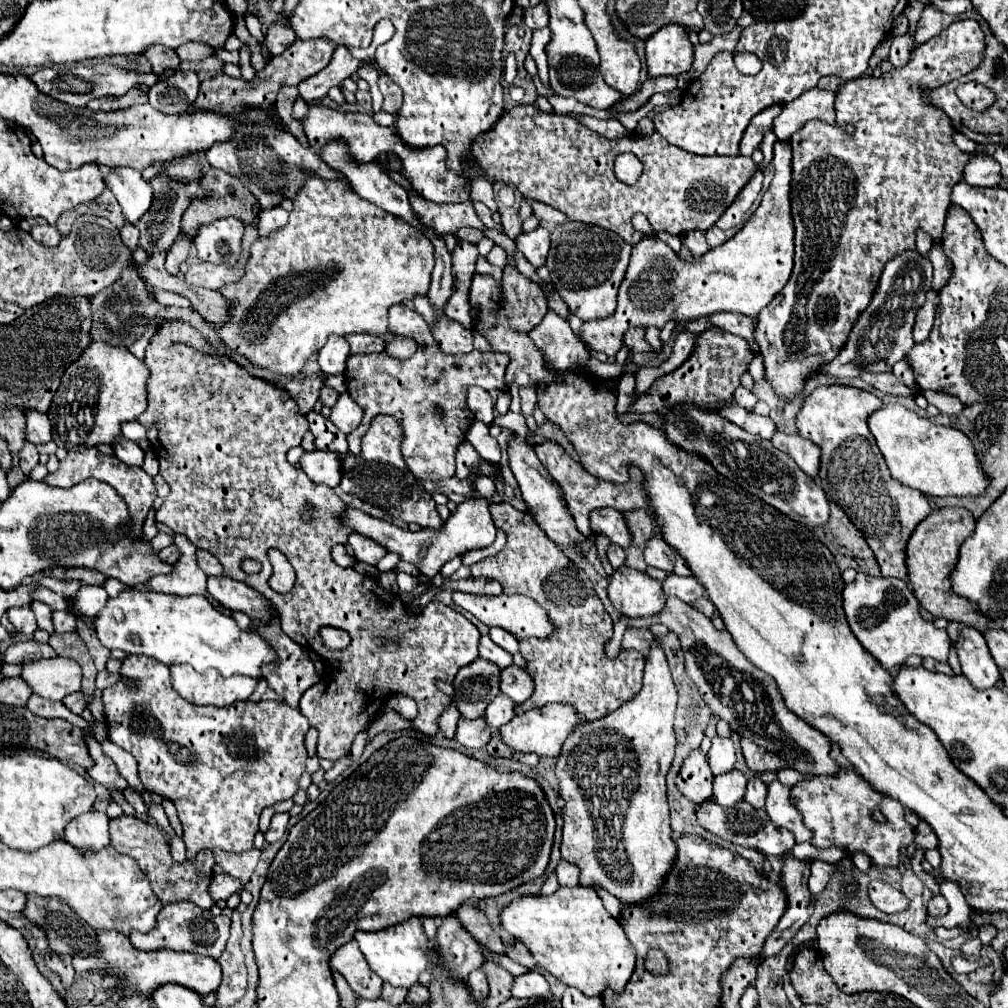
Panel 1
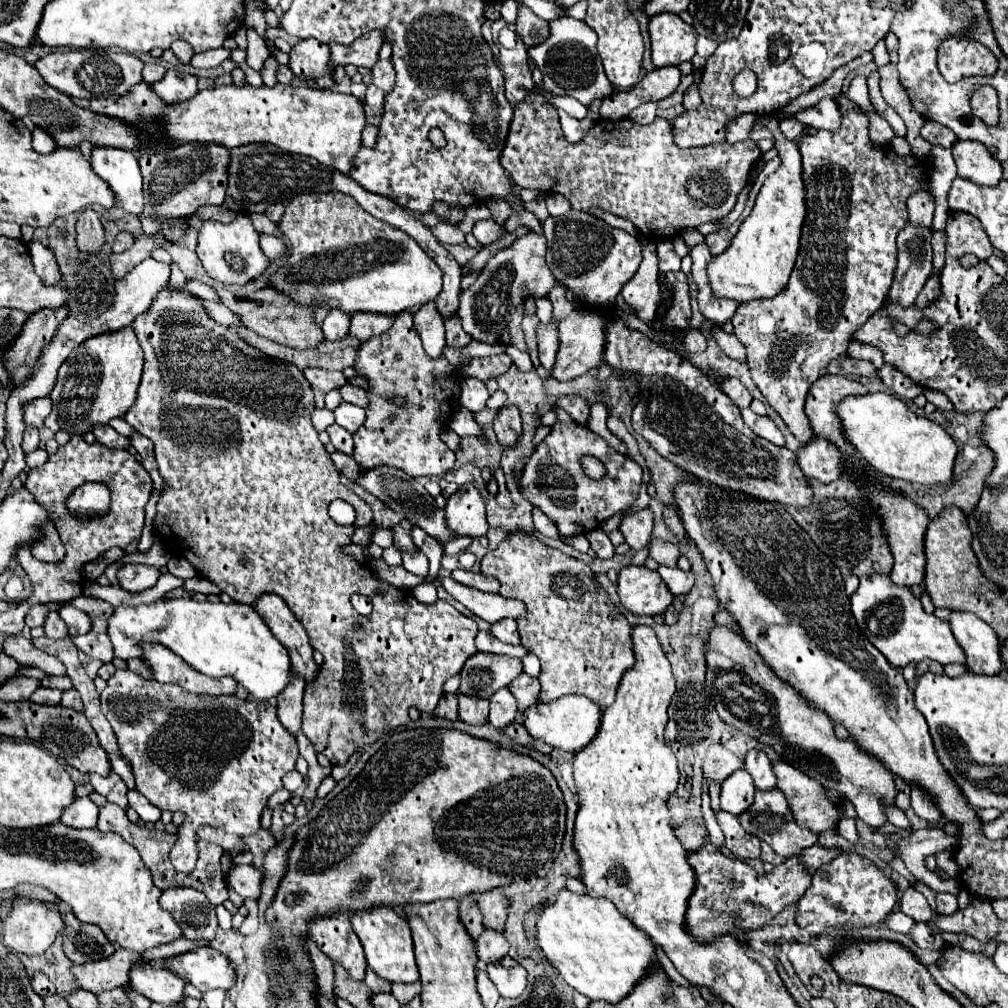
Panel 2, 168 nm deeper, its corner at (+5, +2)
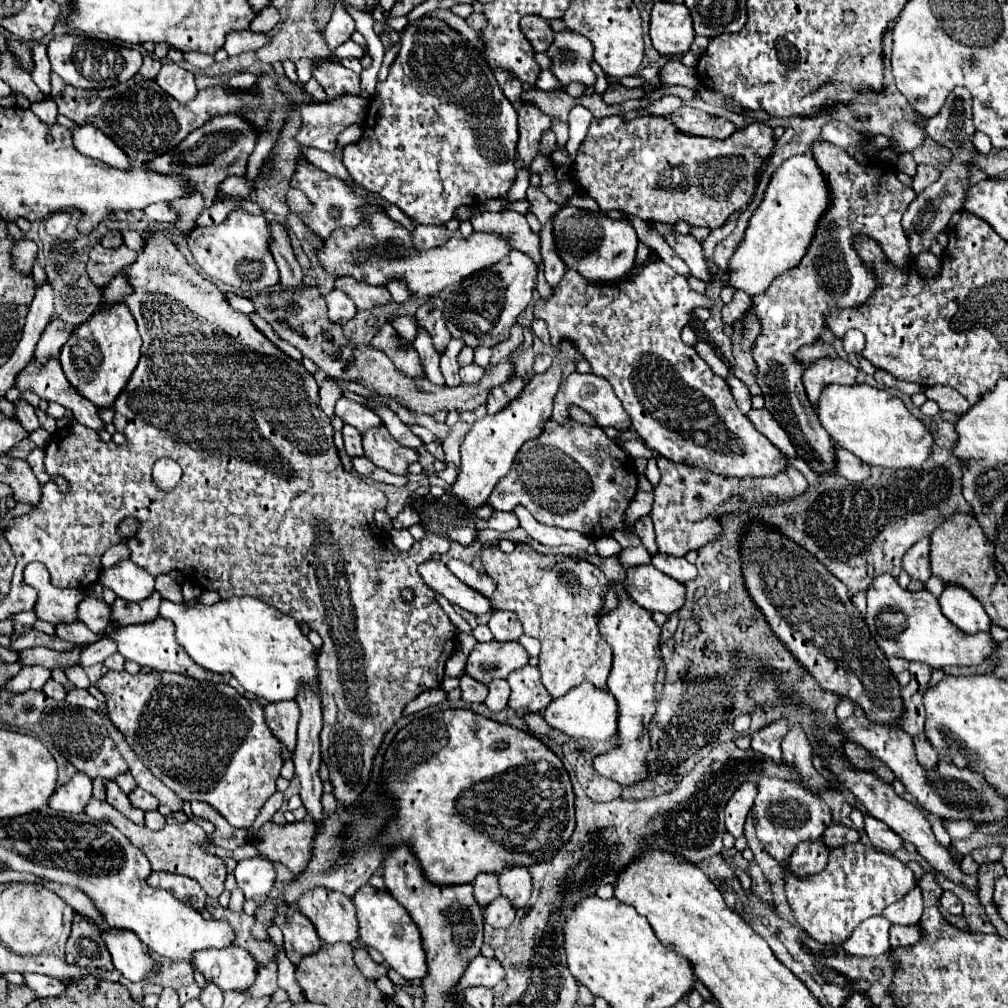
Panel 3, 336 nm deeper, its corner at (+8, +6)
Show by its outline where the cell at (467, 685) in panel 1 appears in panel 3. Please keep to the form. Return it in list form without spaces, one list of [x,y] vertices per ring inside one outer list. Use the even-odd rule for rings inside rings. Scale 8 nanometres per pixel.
[[[498,642],[476,644],[468,656],[466,674],[482,684],[490,684],[494,678],[508,678],[514,670],[528,664],[528,654],[518,642]]]

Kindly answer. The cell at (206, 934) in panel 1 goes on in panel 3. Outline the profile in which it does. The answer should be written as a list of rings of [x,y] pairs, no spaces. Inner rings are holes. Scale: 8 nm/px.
[[[152,872],[150,874],[150,886],[172,892],[180,902],[186,902],[188,906],[192,906],[198,912],[202,912],[206,908],[206,898],[208,896],[202,890],[202,886],[198,882],[194,882],[192,878],[178,876],[178,874]]]

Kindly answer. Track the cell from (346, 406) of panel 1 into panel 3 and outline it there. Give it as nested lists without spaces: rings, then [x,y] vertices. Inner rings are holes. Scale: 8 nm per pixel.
[[[340,398],[336,402],[336,414],[350,426],[358,428],[358,432],[366,432],[370,426],[378,426],[378,416],[372,410],[366,410],[364,404]]]

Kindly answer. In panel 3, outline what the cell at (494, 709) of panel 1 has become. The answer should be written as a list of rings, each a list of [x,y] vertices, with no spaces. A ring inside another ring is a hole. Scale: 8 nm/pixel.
[[[494,680],[490,686],[490,694],[486,698],[486,706],[490,708],[490,712],[500,712],[508,706],[508,698],[510,698],[510,686],[506,680]]]

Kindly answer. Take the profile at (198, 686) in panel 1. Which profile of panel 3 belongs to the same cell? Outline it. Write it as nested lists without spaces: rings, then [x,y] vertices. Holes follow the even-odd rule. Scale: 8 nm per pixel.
[[[156,618],[152,622],[146,624],[136,624],[136,626],[124,626],[116,632],[110,634],[116,642],[118,642],[118,652],[126,658],[132,660],[140,666],[148,666],[156,672],[176,672],[176,674],[186,674],[190,678],[202,680],[202,682],[228,682],[230,676],[228,674],[214,674],[208,670],[202,670],[194,660],[188,658],[188,654],[178,646],[176,638],[174,638],[174,628],[172,622],[166,622],[164,618]]]

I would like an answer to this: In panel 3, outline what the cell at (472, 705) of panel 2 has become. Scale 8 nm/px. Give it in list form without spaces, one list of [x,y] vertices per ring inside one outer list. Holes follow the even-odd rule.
[[[462,676],[460,678],[460,690],[462,690],[462,700],[464,702],[484,702],[486,700],[486,694],[488,694],[488,688],[482,686],[480,682],[474,682],[474,678],[470,676]]]

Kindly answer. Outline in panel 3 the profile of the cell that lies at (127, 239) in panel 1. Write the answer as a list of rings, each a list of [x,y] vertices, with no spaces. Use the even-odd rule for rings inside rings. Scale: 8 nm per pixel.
[[[108,230],[104,234],[104,238],[100,240],[100,244],[104,244],[106,248],[118,248],[118,246],[124,244],[124,238],[122,238],[122,234],[118,230]]]

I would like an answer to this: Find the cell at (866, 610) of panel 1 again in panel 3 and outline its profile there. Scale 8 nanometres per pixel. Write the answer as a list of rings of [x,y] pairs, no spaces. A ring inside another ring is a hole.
[[[892,574],[876,576],[866,596],[866,624],[872,638],[888,658],[896,656],[910,662],[918,660],[926,662],[932,668],[972,666],[988,658],[996,646],[988,634],[962,634],[952,622],[946,622],[946,616],[940,612],[938,600],[928,590],[904,590]]]

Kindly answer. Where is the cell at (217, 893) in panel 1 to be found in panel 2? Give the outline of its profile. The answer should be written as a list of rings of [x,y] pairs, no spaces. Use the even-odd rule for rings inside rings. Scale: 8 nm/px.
[[[253,864],[237,866],[233,872],[229,872],[227,882],[233,890],[239,892],[243,900],[259,900],[261,896],[261,878],[263,874]]]

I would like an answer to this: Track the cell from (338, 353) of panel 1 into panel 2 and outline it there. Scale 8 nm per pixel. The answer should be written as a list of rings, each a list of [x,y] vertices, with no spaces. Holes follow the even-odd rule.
[[[331,310],[321,326],[325,332],[325,340],[329,342],[341,340],[349,332],[349,322],[351,322],[349,314],[341,314],[341,310]]]

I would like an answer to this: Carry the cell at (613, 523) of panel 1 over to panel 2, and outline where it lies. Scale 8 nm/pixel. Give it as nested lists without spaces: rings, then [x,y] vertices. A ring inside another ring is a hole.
[[[643,508],[639,512],[631,512],[623,518],[619,530],[625,536],[625,542],[631,546],[631,550],[641,550],[649,544],[651,532],[653,532],[653,510]]]

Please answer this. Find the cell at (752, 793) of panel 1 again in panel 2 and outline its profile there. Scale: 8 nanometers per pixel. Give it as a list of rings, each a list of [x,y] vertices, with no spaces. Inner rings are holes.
[[[749,750],[745,756],[745,770],[753,776],[757,790],[771,790],[777,784],[777,776],[773,774],[773,762],[763,750]]]

